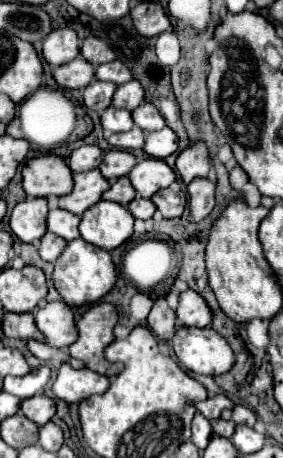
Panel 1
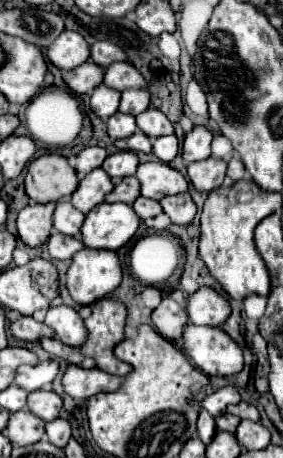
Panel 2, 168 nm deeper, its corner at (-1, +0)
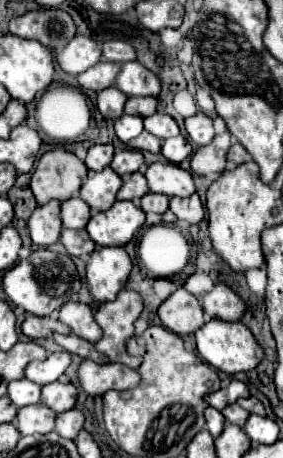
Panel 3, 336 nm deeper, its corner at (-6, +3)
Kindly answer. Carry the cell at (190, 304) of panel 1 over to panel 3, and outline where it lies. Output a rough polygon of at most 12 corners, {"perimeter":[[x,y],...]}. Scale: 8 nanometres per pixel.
{"perimeter":[[224,283],[200,299],[208,317],[240,321],[244,301]]}

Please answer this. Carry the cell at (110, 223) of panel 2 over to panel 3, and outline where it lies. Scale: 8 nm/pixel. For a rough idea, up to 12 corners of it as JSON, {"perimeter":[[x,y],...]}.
{"perimeter":[[116,201],[94,213],[96,245],[126,245],[144,225],[144,211]]}

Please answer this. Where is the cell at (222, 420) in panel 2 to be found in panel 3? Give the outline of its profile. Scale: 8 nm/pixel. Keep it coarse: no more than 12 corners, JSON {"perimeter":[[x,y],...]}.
{"perimeter":[[240,405],[222,411],[228,423],[244,427],[248,411]]}

